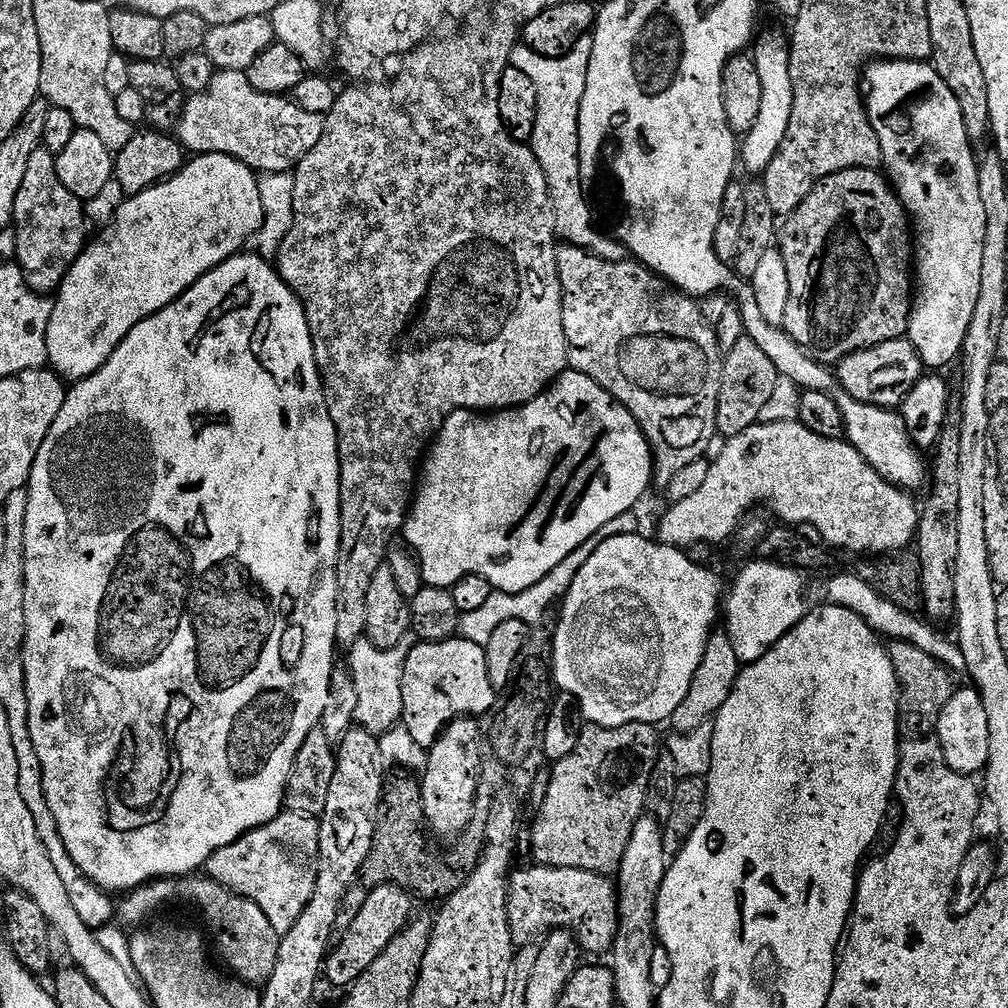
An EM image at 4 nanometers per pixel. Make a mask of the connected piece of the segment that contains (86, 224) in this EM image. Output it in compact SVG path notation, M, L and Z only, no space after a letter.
M43 146L30 154L30 166L26 166L26 178L22 181L22 190L18 190L12 224L14 232L16 228L15 259L24 272L26 282L33 290L59 289L89 243L90 221L86 215L85 201L62 186L56 169L56 156Z

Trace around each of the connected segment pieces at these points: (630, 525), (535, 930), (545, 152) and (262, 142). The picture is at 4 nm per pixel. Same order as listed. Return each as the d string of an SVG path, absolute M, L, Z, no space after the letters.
M635 511L620 514L618 518L614 518L613 521L602 526L601 530L598 530L598 533L592 535L582 546L578 546L577 550L574 550L574 553L570 554L569 557L564 558L546 578L541 580L541 582L535 583L534 586L530 586L530 590L526 590L525 592L493 591L490 599L486 601L481 609L463 613L463 639L474 642L475 645L485 647L494 630L496 630L502 622L520 620L529 626L535 626L535 624L540 623L548 608L555 601L557 603L560 599L563 599L565 593L568 592L570 586L573 584L573 579L577 576L578 570L586 564L587 559L594 554L594 551L598 550L598 546L600 546L602 542L609 541L612 537L633 536L639 531L638 518L636 515L637 513Z
M531 866L513 871L510 876L508 894L508 925L512 928L512 943L516 946L528 946L532 940L543 937L549 930L567 930L575 936L581 949L588 952L611 953L619 930L619 910L617 908L617 885L609 877L598 872L574 870L573 868L545 868Z
M522 42L513 45L509 65L516 69L520 76L530 78L535 88L536 116L532 131L530 147L538 158L538 166L542 166L542 174L546 174L546 186L552 199L556 235L563 243L572 244L588 252L592 256L602 258L606 262L622 262L629 259L630 253L626 245L619 239L603 236L592 221L593 205L584 208L584 200L580 200L580 184L576 184L576 152L580 149L578 138L578 122L580 121L580 99L584 93L585 77L576 68L568 72L568 92L572 101L564 100L564 65L565 59L552 59L538 55Z
M226 72L202 93L187 97L178 123L178 140L189 153L226 154L260 174L287 172L314 146L324 132L325 117L311 113L287 95L262 94L242 72Z

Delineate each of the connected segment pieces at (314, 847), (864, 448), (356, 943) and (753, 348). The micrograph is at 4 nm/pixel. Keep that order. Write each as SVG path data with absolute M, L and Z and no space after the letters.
M284 810L260 828L230 842L230 846L222 846L208 859L206 875L237 892L255 911L270 918L276 932L283 934L298 922L314 894L319 849L319 819Z
M842 390L835 393L834 399L841 424L844 425L845 437L863 456L867 465L873 467L888 483L905 490L913 490L912 488L918 487L923 480L925 483L928 468L921 458L923 455L909 438L903 420L893 409L858 402Z
M388 883L374 889L350 928L339 937L340 945L338 940L335 947L329 951L328 959L324 961L323 979L337 984L341 990L355 984L356 979L372 965L374 958L378 958L378 954L382 954L382 950L390 946L390 942L412 919L414 909L411 899L413 900L413 897L398 884Z
M750 339L740 340L738 346L723 357L721 388L717 398L717 433L725 438L737 436L742 434L742 430L750 430L750 426L759 424L761 409L765 408L774 391L776 377L774 363L766 358L765 352Z

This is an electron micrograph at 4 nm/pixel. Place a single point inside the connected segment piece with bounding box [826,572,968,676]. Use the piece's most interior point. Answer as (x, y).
(888, 620)

